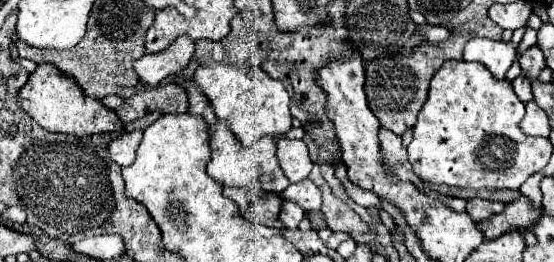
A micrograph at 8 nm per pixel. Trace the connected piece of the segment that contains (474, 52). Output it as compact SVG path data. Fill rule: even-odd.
M516 29L510 41L474 37L464 47L464 61L480 61L492 71L492 75L498 75L500 79L506 75L510 65L516 61L522 35L524 35L524 29Z

